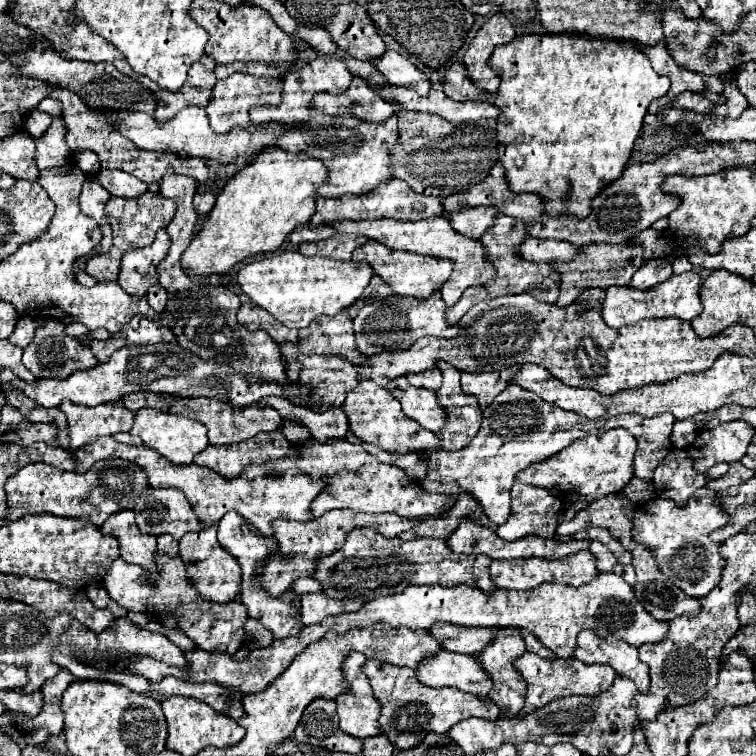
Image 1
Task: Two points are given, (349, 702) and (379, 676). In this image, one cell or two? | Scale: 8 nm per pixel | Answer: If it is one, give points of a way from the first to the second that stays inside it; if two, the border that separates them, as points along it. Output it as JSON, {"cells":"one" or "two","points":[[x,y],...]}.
{"cells":"two","points":[[367,659],[363,670],[370,680],[370,685],[374,690],[376,699],[379,699],[382,704],[379,720],[381,734]]}

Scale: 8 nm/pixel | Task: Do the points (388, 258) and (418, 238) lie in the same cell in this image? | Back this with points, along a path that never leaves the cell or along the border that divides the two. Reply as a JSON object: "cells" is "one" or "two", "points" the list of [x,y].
{"cells":"two","points":[[369,240],[379,241],[390,249],[455,261],[452,275],[440,290]]}

